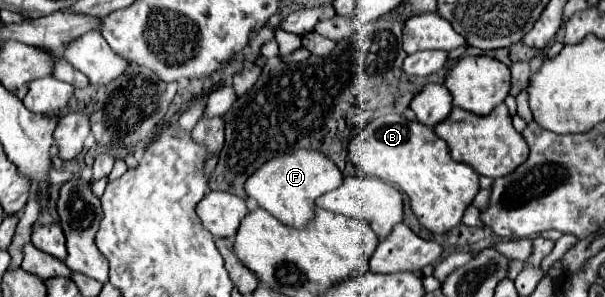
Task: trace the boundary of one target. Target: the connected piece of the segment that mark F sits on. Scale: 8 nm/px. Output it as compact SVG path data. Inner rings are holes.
M298 149L296 153L276 157L276 161L268 161L268 165L262 165L246 181L246 193L248 197L256 199L256 203L262 209L266 209L276 219L280 219L284 225L290 225L294 229L304 229L304 225L308 225L314 219L316 199L340 187L342 179L344 175L328 157L316 151Z

